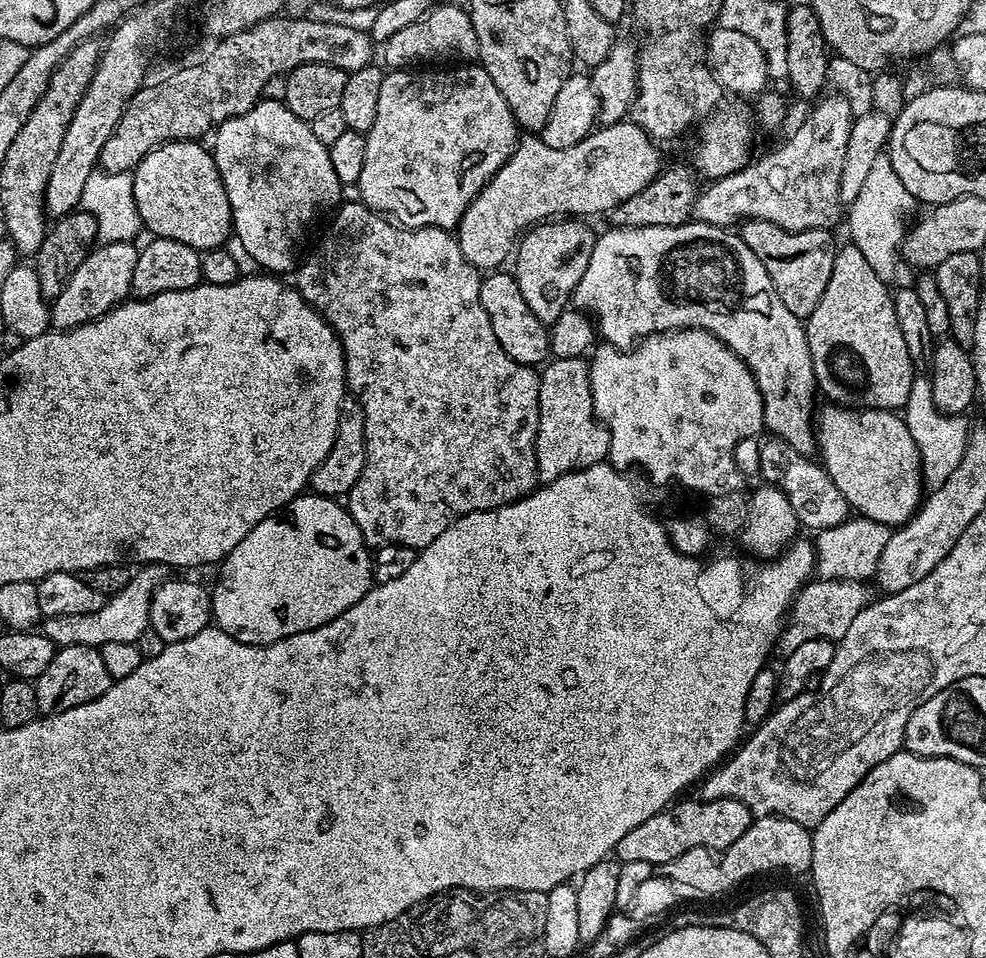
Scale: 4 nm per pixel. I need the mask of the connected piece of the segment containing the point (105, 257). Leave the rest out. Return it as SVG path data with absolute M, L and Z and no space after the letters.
M127 240L101 243L88 253L88 257L74 270L66 290L58 294L50 304L50 324L53 329L67 330L89 324L104 316L112 308L129 299L134 278L134 265L138 262L140 248Z

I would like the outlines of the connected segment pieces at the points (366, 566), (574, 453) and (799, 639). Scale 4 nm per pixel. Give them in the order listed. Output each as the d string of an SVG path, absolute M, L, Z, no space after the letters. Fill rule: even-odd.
M301 494L294 497L287 506L280 509L275 516L267 516L230 554L225 556L219 565L220 577L216 580L216 585L211 585L212 593L212 619L215 627L222 629L230 638L234 638L243 644L273 644L282 638L290 638L294 634L302 634L306 630L314 630L323 624L329 624L334 618L338 618L350 606L354 606L359 600L369 592L374 586L374 577L372 575L372 556L370 555L369 545L364 539L362 530L354 522L354 518L348 513L347 507L343 503L337 502L331 496L317 496L315 494Z
M584 358L553 359L545 363L540 372L536 475L544 484L554 482L567 472L577 472L579 468L589 468L608 460L610 434L596 419L588 366L589 361Z
M813 578L797 593L792 607L786 617L786 627L780 633L778 648L781 653L787 654L798 650L802 642L811 640L831 640L838 642L850 630L850 622L858 618L863 608L868 607L867 583L859 580L821 580Z

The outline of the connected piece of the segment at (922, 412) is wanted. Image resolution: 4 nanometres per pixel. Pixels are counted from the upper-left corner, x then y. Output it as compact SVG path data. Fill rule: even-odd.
M913 379L910 386L910 398L904 403L902 415L910 430L910 438L920 451L920 467L922 475L929 485L939 486L950 478L954 470L958 470L958 462L962 462L962 454L966 450L966 438L970 427L964 416L947 416L934 406L931 379Z

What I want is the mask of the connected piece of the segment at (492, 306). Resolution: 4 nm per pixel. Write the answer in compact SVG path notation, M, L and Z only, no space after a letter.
M496 270L485 275L480 282L482 310L486 310L486 318L490 318L490 326L494 326L494 338L502 346L510 358L519 364L540 366L549 359L549 329L538 318L534 318L534 310L526 306L526 298L522 298L522 290L518 290L515 275L508 270Z

